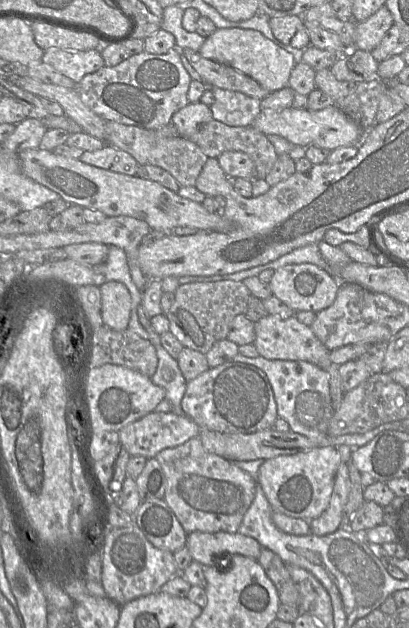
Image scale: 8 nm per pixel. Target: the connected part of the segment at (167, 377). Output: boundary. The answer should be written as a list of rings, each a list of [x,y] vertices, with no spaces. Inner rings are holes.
[[[139,313],[139,321],[148,331],[149,341],[157,352],[158,367],[151,380],[165,390],[165,398],[170,402],[172,412],[178,415],[185,415],[181,407],[181,400],[186,390],[187,381],[179,368],[177,359],[165,351],[161,344],[161,335],[154,331],[150,318],[145,313]]]

